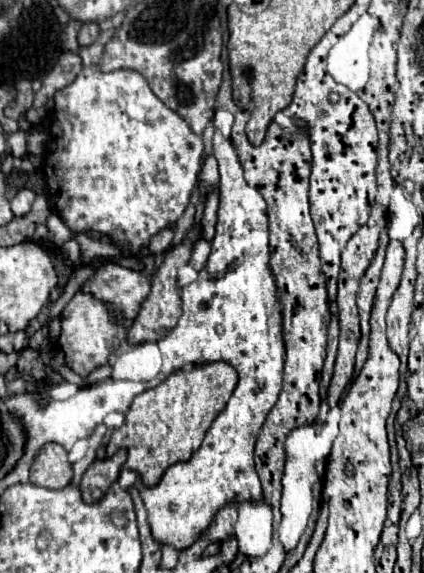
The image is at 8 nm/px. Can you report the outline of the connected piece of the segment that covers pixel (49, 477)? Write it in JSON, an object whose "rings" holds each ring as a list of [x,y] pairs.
{"rings":[[[46,443],[30,467],[30,483],[48,489],[62,489],[72,479],[72,465],[66,457],[66,449],[58,443]]]}

